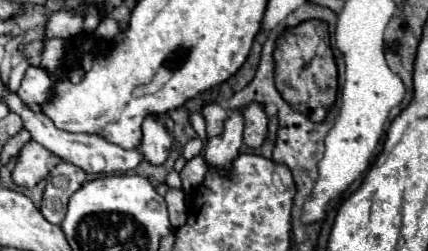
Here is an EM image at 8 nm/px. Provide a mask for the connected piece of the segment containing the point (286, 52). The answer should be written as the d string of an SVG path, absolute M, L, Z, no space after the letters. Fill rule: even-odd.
M305 21L287 29L275 49L275 85L281 97L313 121L323 121L337 95L337 65L329 47L327 23Z

